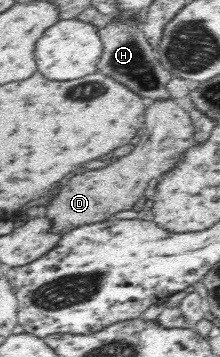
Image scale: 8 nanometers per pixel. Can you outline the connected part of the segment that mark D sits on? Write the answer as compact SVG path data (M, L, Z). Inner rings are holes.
M174 99L154 101L146 109L143 133L134 149L102 170L88 170L72 176L68 184L58 192L56 202L46 207L48 231L62 234L83 224L100 223L112 219L118 212L132 210L136 202L145 196L150 180L165 176L181 161L183 154L195 145L192 119Z

